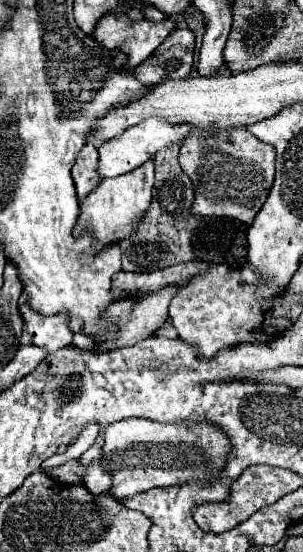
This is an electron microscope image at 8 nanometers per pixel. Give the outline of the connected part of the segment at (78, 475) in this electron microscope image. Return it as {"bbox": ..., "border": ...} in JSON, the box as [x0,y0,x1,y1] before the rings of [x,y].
{"bbox":[44,459,86,485],"border":[[[74,459],[74,461],[68,461],[66,465],[62,465],[58,469],[44,471],[44,473],[48,477],[52,477],[54,481],[60,481],[66,485],[82,485],[84,483],[84,471],[86,471],[86,467],[80,465],[80,459]]]}

